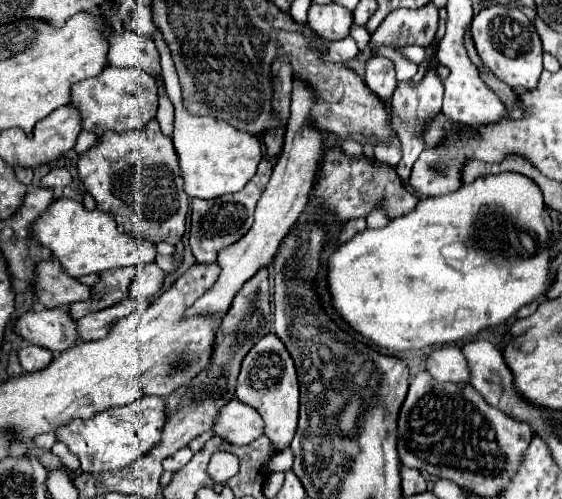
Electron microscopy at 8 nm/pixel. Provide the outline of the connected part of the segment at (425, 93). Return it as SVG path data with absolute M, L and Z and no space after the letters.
M430 68L424 76L424 80L416 86L412 86L410 82L402 82L398 84L394 96L392 96L392 128L398 134L398 140L402 144L402 160L396 166L396 172L400 176L400 180L408 180L412 164L416 162L416 158L420 156L420 152L424 150L424 130L430 124L430 120L440 114L442 108L442 94L444 94L444 86L438 80L438 76L434 74L436 68Z

